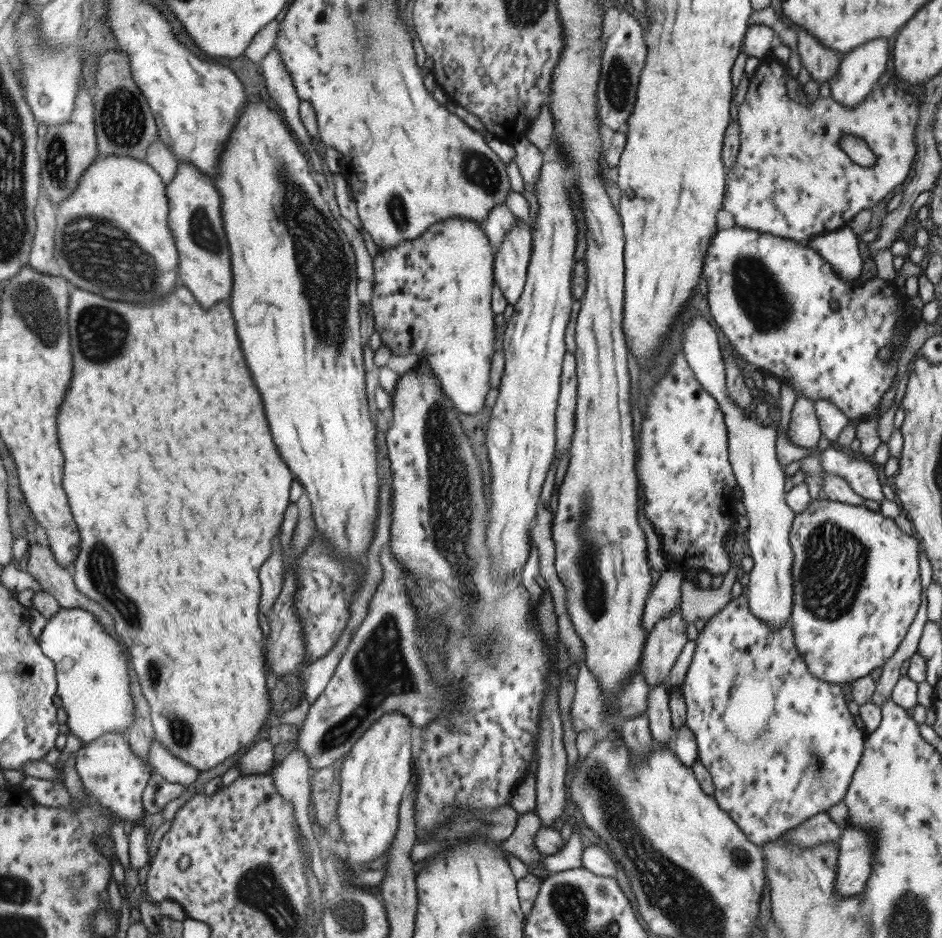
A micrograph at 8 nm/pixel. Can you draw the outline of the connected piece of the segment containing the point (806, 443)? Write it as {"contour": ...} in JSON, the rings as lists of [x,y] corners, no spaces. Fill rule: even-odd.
{"contour":[[[804,396],[796,397],[788,422],[789,441],[801,448],[814,448],[821,435],[814,413],[814,401]]]}

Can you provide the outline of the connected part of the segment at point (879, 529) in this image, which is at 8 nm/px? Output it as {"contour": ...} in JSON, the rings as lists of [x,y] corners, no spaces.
{"contour":[[[810,499],[809,504],[800,512],[794,513],[789,527],[789,546],[793,555],[791,572],[793,572],[793,598],[788,624],[795,639],[795,649],[805,660],[807,671],[819,681],[835,683],[842,686],[853,683],[859,678],[868,676],[875,668],[883,667],[883,664],[895,653],[899,643],[903,641],[909,625],[914,619],[915,613],[921,602],[921,584],[919,583],[919,571],[917,568],[917,542],[902,532],[893,519],[885,518],[879,511],[871,511],[864,505],[853,506],[843,502],[835,502],[829,499]]]}

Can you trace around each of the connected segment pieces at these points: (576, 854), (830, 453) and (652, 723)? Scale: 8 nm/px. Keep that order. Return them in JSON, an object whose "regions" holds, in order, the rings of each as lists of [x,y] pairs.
{"regions":[[[[572,832],[561,850],[542,856],[542,868],[546,870],[547,874],[579,868],[581,866],[580,854],[583,853],[586,847],[589,846],[586,843],[581,845],[577,833]]],[[[829,445],[821,450],[819,460],[824,472],[846,480],[851,490],[862,499],[877,503],[884,499],[885,494],[879,486],[877,473],[867,459],[858,454],[853,454],[851,457],[836,446]]],[[[664,684],[650,686],[648,690],[646,718],[652,740],[657,745],[667,745],[673,730],[668,710],[668,693],[669,689]]]]}

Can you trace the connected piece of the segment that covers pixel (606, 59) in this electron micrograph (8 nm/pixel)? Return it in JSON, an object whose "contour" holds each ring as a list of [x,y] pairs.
{"contour":[[[626,9],[617,16],[617,28],[605,40],[605,48],[600,57],[600,75],[596,97],[599,110],[598,122],[603,126],[608,126],[613,131],[624,128],[635,102],[636,86],[645,57],[646,48],[641,24],[632,15],[629,15],[629,9],[628,12]]]}

